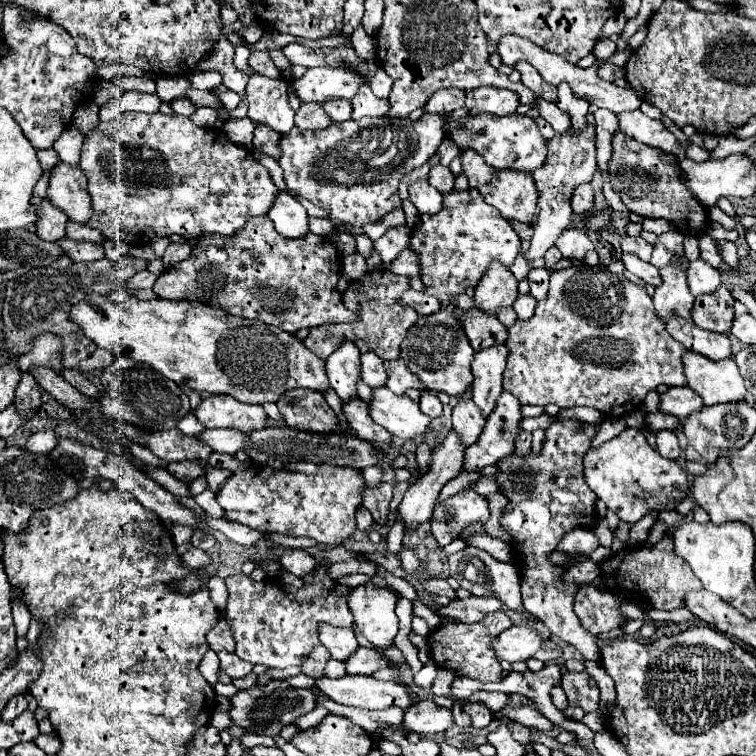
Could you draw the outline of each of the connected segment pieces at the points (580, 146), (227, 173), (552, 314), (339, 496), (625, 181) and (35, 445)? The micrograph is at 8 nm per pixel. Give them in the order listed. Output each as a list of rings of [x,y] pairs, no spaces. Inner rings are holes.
[[[586,127],[578,135],[572,135],[570,131],[564,135],[554,135],[554,139],[548,141],[546,163],[532,173],[540,199],[538,199],[538,223],[534,227],[530,251],[524,253],[524,259],[528,263],[544,257],[544,253],[556,243],[558,235],[570,227],[572,191],[580,183],[590,183],[596,169],[598,167],[596,167],[596,131],[594,127]]]
[[[122,113],[114,121],[100,123],[84,139],[80,167],[88,177],[88,189],[90,189],[90,197],[92,197],[92,205],[94,205],[94,213],[92,213],[92,217],[90,217],[90,221],[86,225],[98,229],[106,239],[124,241],[128,245],[142,245],[146,241],[152,241],[154,237],[170,237],[170,235],[180,235],[182,239],[196,239],[196,237],[200,237],[204,233],[220,233],[220,235],[236,233],[238,229],[244,227],[244,223],[250,217],[266,215],[270,211],[270,207],[274,205],[278,193],[280,193],[280,189],[272,181],[270,171],[262,163],[258,163],[248,149],[242,149],[242,147],[234,145],[232,141],[224,139],[224,135],[220,131],[198,127],[188,117],[180,117],[180,115],[170,115],[168,117],[168,115],[162,115],[162,113]]]
[[[574,263],[550,275],[548,297],[536,305],[530,321],[516,321],[508,329],[504,345],[508,349],[504,389],[518,397],[522,405],[586,405],[610,415],[614,407],[626,407],[624,411],[630,411],[630,407],[640,405],[646,393],[660,383],[670,387],[686,385],[682,365],[686,347],[674,341],[664,323],[658,321],[646,289],[634,285],[624,275],[614,275],[602,267],[588,267],[584,263]]]
[[[270,465],[236,471],[216,493],[224,509],[224,519],[248,525],[260,533],[284,533],[294,537],[312,537],[318,543],[338,545],[356,531],[354,513],[362,501],[364,477],[352,467],[320,465],[316,475],[304,475]],[[258,471],[258,473],[256,473]]]
[[[616,131],[612,139],[612,159],[608,161],[608,171],[612,177],[614,191],[622,197],[622,201],[632,213],[642,217],[666,219],[672,223],[674,229],[678,229],[678,233],[686,237],[700,237],[706,233],[708,209],[692,195],[690,187],[684,183],[680,163],[674,155],[638,143],[632,137],[624,137],[624,133]]]
[[[50,429],[50,431],[40,431],[34,433],[28,441],[26,441],[26,449],[34,451],[34,453],[50,453],[54,451],[54,447],[58,445],[58,435]]]

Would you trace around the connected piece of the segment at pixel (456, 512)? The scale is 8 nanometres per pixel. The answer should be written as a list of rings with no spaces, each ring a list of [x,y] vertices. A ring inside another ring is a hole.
[[[468,487],[436,505],[430,525],[438,545],[444,547],[458,539],[464,527],[468,527],[470,523],[484,523],[488,519],[490,507],[486,495],[480,495]]]

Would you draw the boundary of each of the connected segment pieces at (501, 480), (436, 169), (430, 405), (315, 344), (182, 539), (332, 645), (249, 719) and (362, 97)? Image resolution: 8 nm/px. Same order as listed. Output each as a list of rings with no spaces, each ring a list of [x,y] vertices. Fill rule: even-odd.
[[[576,419],[554,421],[546,429],[542,453],[528,453],[524,457],[514,453],[514,457],[498,461],[500,469],[496,473],[496,481],[502,487],[502,493],[510,499],[510,505],[502,517],[502,527],[510,533],[514,551],[520,553],[516,561],[522,569],[520,575],[524,607],[536,615],[552,635],[576,647],[584,659],[598,661],[598,637],[582,629],[572,609],[572,599],[578,585],[562,583],[562,569],[558,569],[546,557],[554,551],[566,531],[572,527],[592,527],[592,523],[596,523],[596,493],[584,481],[584,455],[590,449],[590,441],[596,435],[596,429],[594,433],[574,433],[574,425],[578,425]]]
[[[434,165],[428,175],[428,183],[436,187],[440,193],[450,193],[454,187],[454,175],[444,165]]]
[[[422,393],[422,397],[420,397],[420,409],[422,409],[422,413],[426,413],[432,419],[442,415],[442,403],[436,397],[436,393]]]
[[[376,269],[368,271],[364,277],[356,279],[350,283],[350,287],[342,293],[342,305],[350,309],[352,313],[358,313],[358,319],[352,323],[340,323],[340,325],[322,325],[322,327],[312,327],[310,335],[306,339],[300,339],[306,349],[310,349],[316,357],[328,359],[336,351],[338,345],[344,341],[352,341],[362,353],[376,353],[380,359],[398,359],[400,357],[400,343],[408,335],[408,329],[418,321],[418,313],[400,303],[400,295],[410,289],[410,279]]]
[[[172,525],[170,533],[172,533],[176,545],[184,545],[184,543],[190,543],[190,537],[194,531],[190,527],[184,527],[184,525]]]
[[[322,625],[320,641],[322,641],[322,645],[328,647],[328,651],[334,659],[342,659],[342,661],[346,661],[350,655],[354,655],[354,651],[360,647],[360,643],[354,635],[354,629],[340,629],[340,627],[332,627],[332,625]]]
[[[270,681],[266,685],[256,685],[246,691],[238,691],[228,699],[230,709],[226,711],[234,725],[240,725],[246,733],[278,737],[282,727],[292,725],[298,717],[306,715],[316,707],[316,697],[308,689],[296,689],[288,681]]]
[[[368,85],[360,89],[352,97],[352,119],[362,119],[362,117],[386,117],[390,111],[388,99],[378,99]]]

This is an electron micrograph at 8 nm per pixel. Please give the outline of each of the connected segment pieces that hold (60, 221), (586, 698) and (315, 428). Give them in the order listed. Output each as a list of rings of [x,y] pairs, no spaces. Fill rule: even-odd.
[[[42,201],[40,205],[40,219],[38,219],[38,237],[44,241],[60,241],[66,239],[66,223],[68,217],[64,213],[58,213],[48,201]]]
[[[564,673],[562,675],[562,689],[568,697],[570,705],[582,707],[586,713],[596,711],[600,703],[600,689],[596,681],[586,673]]]
[[[290,389],[276,403],[286,425],[310,433],[336,433],[338,415],[330,409],[324,395],[312,389]]]

